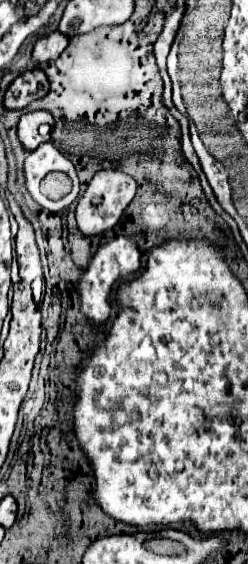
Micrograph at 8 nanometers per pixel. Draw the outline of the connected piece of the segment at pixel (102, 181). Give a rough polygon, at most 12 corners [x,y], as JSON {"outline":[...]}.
{"outline":[[115,169],[93,175],[75,217],[83,235],[111,229],[137,183]]}

